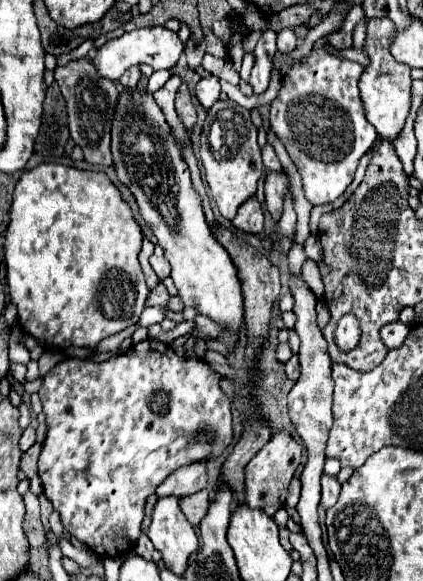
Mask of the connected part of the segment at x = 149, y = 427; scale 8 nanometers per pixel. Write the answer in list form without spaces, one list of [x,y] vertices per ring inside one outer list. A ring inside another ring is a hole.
[[[143,340],[139,344],[133,344],[127,352],[109,358],[105,362],[91,362],[91,360],[79,360],[69,358],[53,366],[41,384],[39,398],[43,404],[43,412],[47,416],[47,438],[43,442],[43,454],[39,454],[39,478],[43,484],[45,496],[51,500],[53,508],[61,514],[63,528],[87,544],[95,554],[103,558],[117,558],[129,550],[135,548],[137,538],[141,536],[141,522],[145,518],[145,502],[151,494],[155,494],[157,486],[177,468],[193,464],[193,462],[209,462],[225,452],[225,448],[233,440],[233,428],[231,428],[231,402],[219,388],[219,374],[211,370],[211,366],[201,358],[183,358],[175,354],[175,350],[159,340]]]

